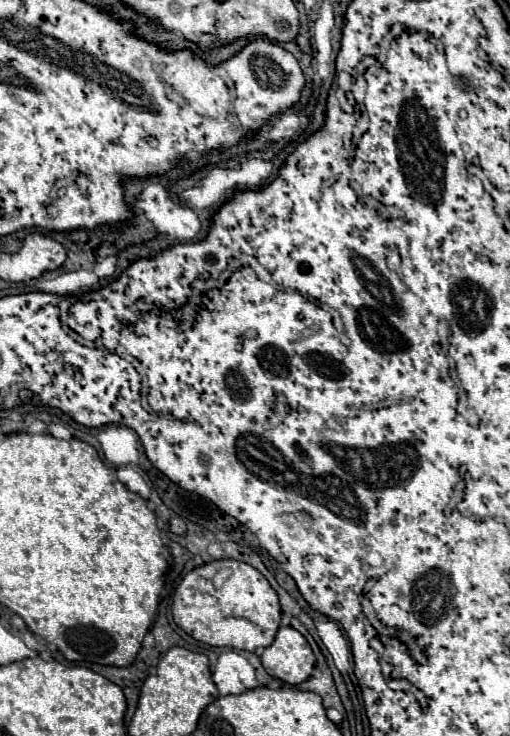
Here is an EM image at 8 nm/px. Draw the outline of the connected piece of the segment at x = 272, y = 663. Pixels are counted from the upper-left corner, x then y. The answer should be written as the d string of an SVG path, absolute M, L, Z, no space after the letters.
M281 627L275 641L261 653L261 663L269 675L289 685L299 685L311 675L315 655L297 629Z

